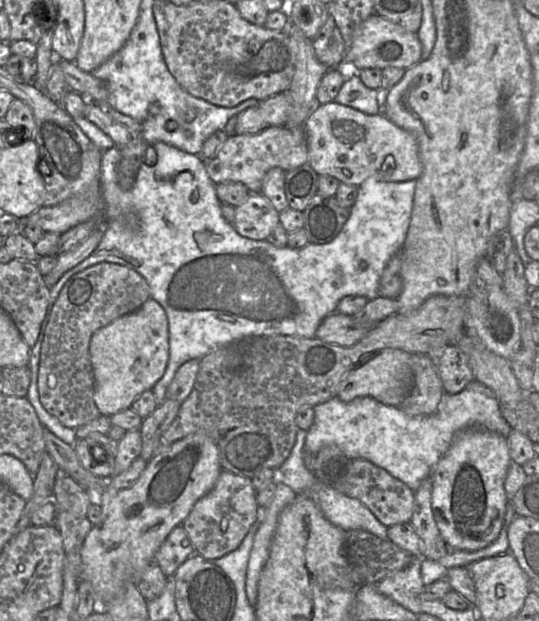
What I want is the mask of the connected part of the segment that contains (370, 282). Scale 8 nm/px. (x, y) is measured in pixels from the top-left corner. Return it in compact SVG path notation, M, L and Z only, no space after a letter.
M86 117L74 118L74 120L86 136L100 150L104 151L100 168L100 183L105 203L105 212L103 212L103 216L105 217L105 227L104 236L95 250L103 250L104 253L114 251L114 254L108 254L101 262L120 264L129 267L142 275L149 285L151 298L157 301L167 314L169 360L162 378L152 389L157 407L165 402L168 386L171 384L177 370L186 361L192 359L200 360L205 355L216 351L220 347L232 344L247 337L288 335L309 339L315 338L317 328L322 320L329 314L336 312L337 305L342 298L346 296L362 296L370 301L379 296L379 283L383 270L389 260L397 252L401 251L408 234L417 180L393 182L381 181L374 177L370 177L358 186L358 196L354 205L350 208L349 218L339 234L330 242L324 244L308 243L308 245L303 248L293 249L289 246L283 248L275 247L267 240L249 239L241 236L236 231L233 224L225 220L222 214L221 202L216 194L216 184L209 177L205 161L201 156L184 152L164 142L157 142L154 144L158 158L157 163L150 166L144 162L139 169L135 185L130 190L124 190L118 183L119 148L115 146L114 141Z

